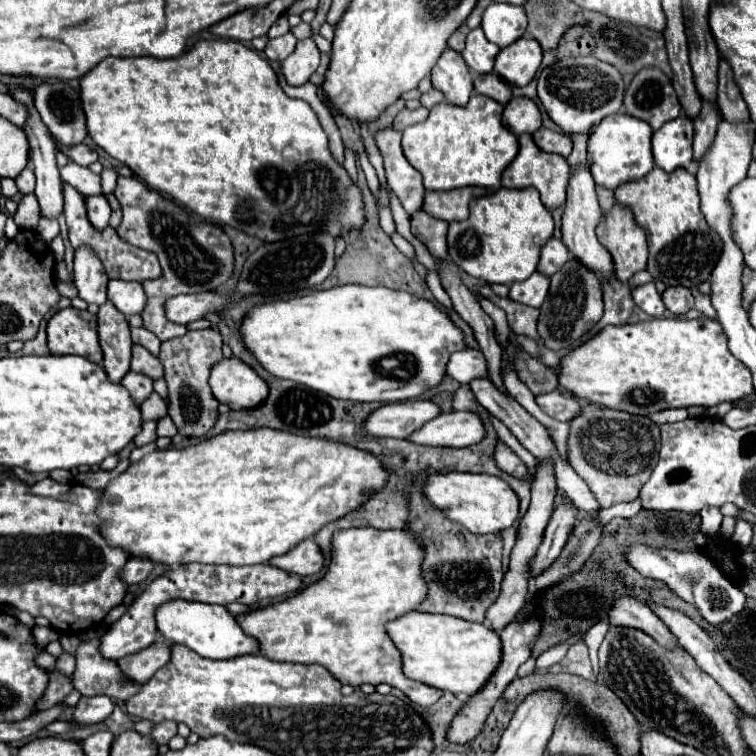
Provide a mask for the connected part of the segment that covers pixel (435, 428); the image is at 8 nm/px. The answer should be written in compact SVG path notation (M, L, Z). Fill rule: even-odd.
M448 412L426 422L408 440L426 446L472 446L486 438L486 428L476 412Z

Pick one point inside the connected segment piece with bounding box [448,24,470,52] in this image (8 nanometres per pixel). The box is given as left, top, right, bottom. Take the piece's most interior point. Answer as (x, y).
(456, 42)

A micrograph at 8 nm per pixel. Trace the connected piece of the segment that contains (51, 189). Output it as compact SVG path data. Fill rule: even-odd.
M34 110L34 118L26 122L24 132L30 142L34 174L36 174L36 198L40 204L40 216L54 220L62 214L62 178L58 174L56 164L56 142L42 122L38 110Z

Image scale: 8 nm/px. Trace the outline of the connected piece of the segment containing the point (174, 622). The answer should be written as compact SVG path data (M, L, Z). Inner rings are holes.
M186 600L166 602L156 612L156 626L168 642L188 646L190 650L194 650L196 654L204 658L230 660L230 658L238 658L246 654L260 654L258 640L248 636L238 626L236 616L232 616L220 604L202 604L202 602L186 602Z

